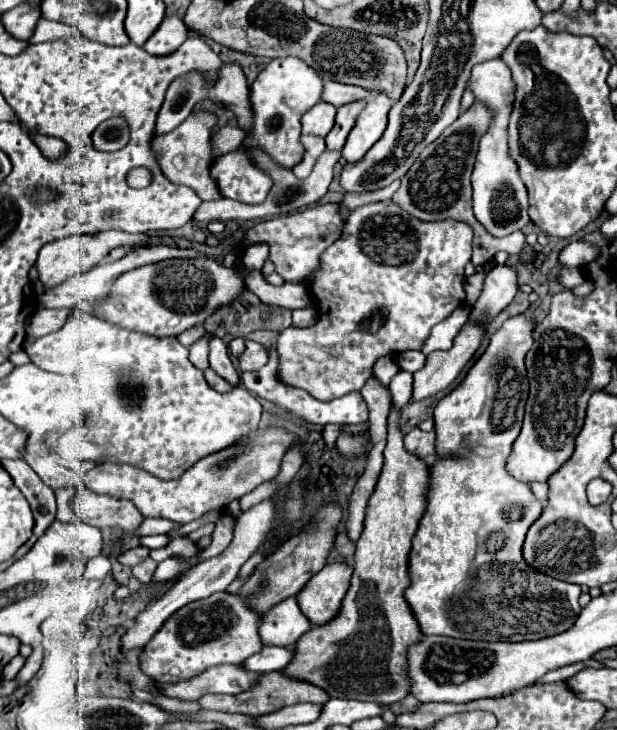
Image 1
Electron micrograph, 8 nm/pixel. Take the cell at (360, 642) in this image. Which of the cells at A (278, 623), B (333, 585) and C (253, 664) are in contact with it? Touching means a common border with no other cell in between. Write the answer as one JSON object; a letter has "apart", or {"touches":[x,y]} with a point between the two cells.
{"A":{"touches":[301,636]},"B":{"touches":[341,600]},"C":{"touches":[291,659]}}

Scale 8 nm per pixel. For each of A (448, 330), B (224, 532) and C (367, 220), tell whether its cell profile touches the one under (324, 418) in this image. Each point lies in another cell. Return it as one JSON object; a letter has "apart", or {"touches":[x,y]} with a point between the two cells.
{"A":"apart","B":"apart","C":{"touches":[304,389]}}

